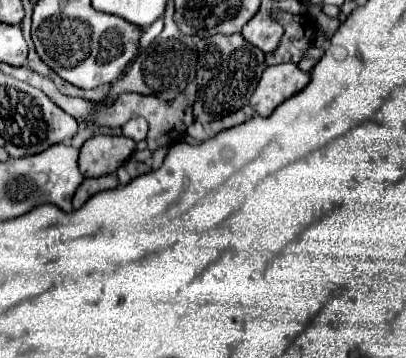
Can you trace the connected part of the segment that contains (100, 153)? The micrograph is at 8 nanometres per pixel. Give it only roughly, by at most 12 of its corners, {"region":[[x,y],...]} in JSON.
{"region":[[97,135],[83,143],[83,177],[115,173],[135,151],[127,137]]}

